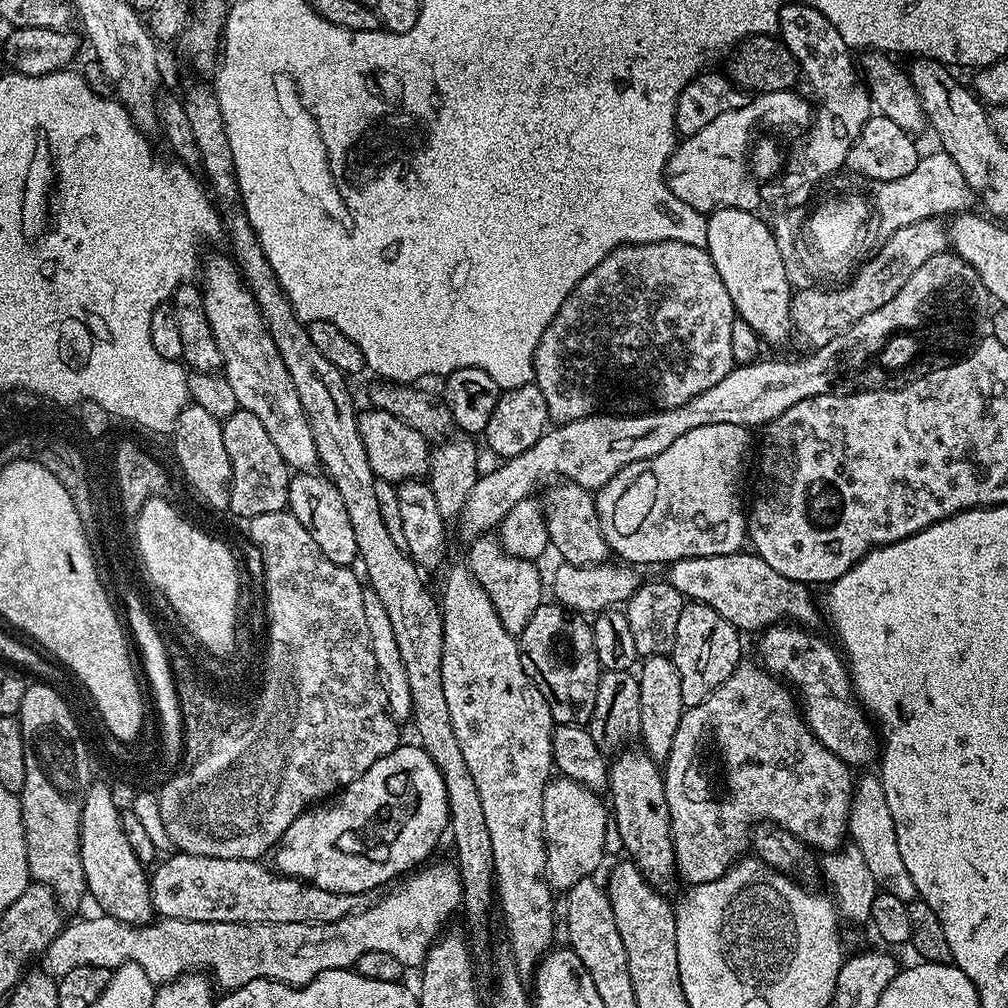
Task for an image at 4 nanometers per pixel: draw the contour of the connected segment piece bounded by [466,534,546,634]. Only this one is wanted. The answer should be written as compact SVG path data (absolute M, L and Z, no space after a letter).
M495 535L477 536L469 544L472 545L468 548L466 566L471 569L472 577L479 582L482 590L486 590L502 626L506 626L506 630L513 634L526 630L526 622L534 618L534 610L538 610L545 599L545 577L544 580L540 577L537 565L533 561L509 554Z

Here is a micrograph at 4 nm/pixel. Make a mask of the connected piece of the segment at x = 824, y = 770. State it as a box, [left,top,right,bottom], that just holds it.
[662,662,854,886]

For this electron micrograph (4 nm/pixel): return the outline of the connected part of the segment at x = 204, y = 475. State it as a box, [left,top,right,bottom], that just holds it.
[170,403,230,512]

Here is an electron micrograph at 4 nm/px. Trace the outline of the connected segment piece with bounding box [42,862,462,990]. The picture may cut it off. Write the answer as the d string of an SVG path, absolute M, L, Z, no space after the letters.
M449 862L449 864L436 864L433 868L428 867L429 866L421 867L415 874L409 875L407 879L403 881L405 884L402 885L401 888L393 887L391 890L388 890L393 890L393 892L385 891L383 893L385 896L382 897L377 904L369 903L367 906L361 908L359 912L351 912L346 918L342 918L338 922L330 922L329 924L299 924L298 922L278 922L277 924L231 924L230 922L190 922L189 920L165 920L163 918L146 924L127 924L113 916L95 914L96 916L90 917L89 920L76 920L73 924L65 923L63 927L61 927L60 933L54 938L54 942L50 942L48 949L42 953L42 961L44 960L42 968L43 971L59 978L66 974L70 974L70 970L74 970L79 964L82 966L102 966L103 968L111 968L113 970L123 964L137 964L138 966L142 966L142 970L146 970L146 978L150 978L150 982L157 986L168 984L170 981L178 979L179 976L188 973L207 973L217 985L219 985L219 983L221 984L221 989L231 990L233 988L240 988L246 982L254 982L255 980L276 980L279 984L290 984L293 986L308 984L315 976L322 974L326 970L352 968L358 962L358 958L362 958L362 954L366 954L370 950L383 950L385 954L394 954L394 958L398 958L398 962L402 962L406 966L412 966L412 964L420 966L423 965L425 954L430 951L432 945L436 943L438 937L445 931L444 923L446 923L455 912L458 912L462 904L462 897L460 895L460 873L457 865Z

